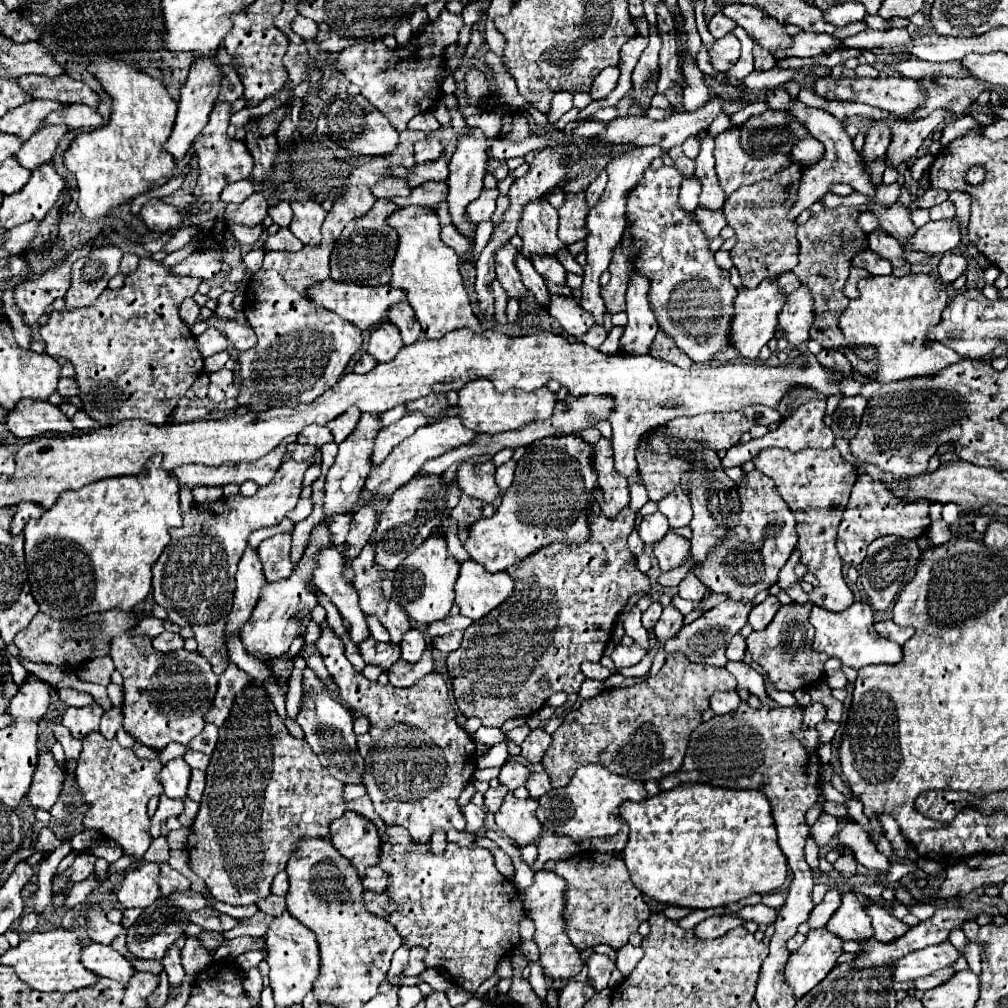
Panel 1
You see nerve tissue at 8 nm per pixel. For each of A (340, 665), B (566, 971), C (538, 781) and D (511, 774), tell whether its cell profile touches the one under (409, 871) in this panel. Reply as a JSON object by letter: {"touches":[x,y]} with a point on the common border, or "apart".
{"A":{"touches":[405,828]},"B":{"touches":[522,904]},"C":"apart","D":"apart"}

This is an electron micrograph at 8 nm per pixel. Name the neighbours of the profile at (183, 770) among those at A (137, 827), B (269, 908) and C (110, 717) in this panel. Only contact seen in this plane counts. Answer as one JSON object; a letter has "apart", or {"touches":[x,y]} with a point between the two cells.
{"A":{"touches":[158,779]},"B":"apart","C":"apart"}

